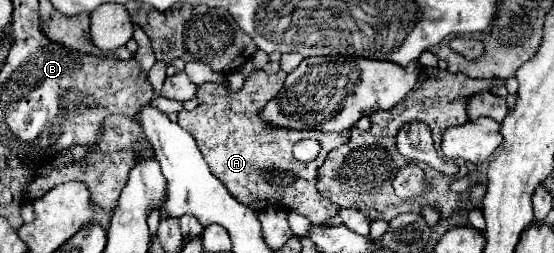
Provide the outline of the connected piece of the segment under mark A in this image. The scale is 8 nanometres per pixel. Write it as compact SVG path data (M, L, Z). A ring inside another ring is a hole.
M254 70L252 76L246 78L244 88L234 94L224 92L222 84L206 82L198 86L198 106L190 112L182 110L178 114L178 124L194 136L212 174L222 180L226 190L236 200L254 210L278 206L306 216L312 224L322 224L326 218L334 216L340 206L334 206L330 204L330 200L320 196L320 192L316 190L316 170L332 148L348 140L348 132L332 132L330 140L326 138L328 134L312 130L286 132L284 128L266 128L266 124L258 120L258 112L282 90L284 78L286 72L266 74L264 70ZM300 138L316 138L322 146L322 154L318 154L318 158L312 162L294 160L292 146Z

